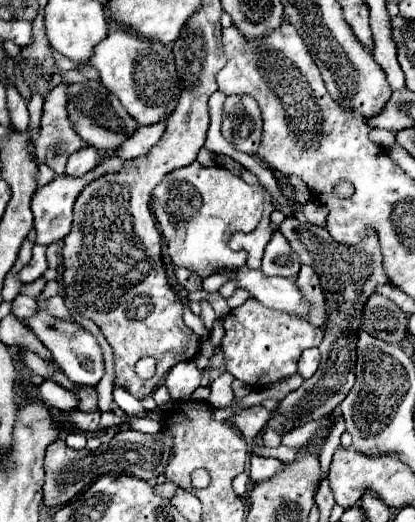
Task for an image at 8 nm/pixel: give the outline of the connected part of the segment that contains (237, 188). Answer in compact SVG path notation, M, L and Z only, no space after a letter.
M192 162L190 166L178 168L170 174L164 176L164 180L154 188L152 192L152 212L158 220L160 232L168 244L168 254L172 258L172 262L176 266L182 266L194 274L198 274L200 278L212 276L214 272L218 272L220 268L240 268L246 262L246 252L232 252L228 248L230 236L232 232L250 232L258 226L262 214L264 214L264 206L266 200L270 200L270 204L274 206L276 212L284 212L282 202L264 186L250 186L246 184L242 178L232 176L230 172L226 172L222 166L212 166L212 168L204 168L198 162Z

